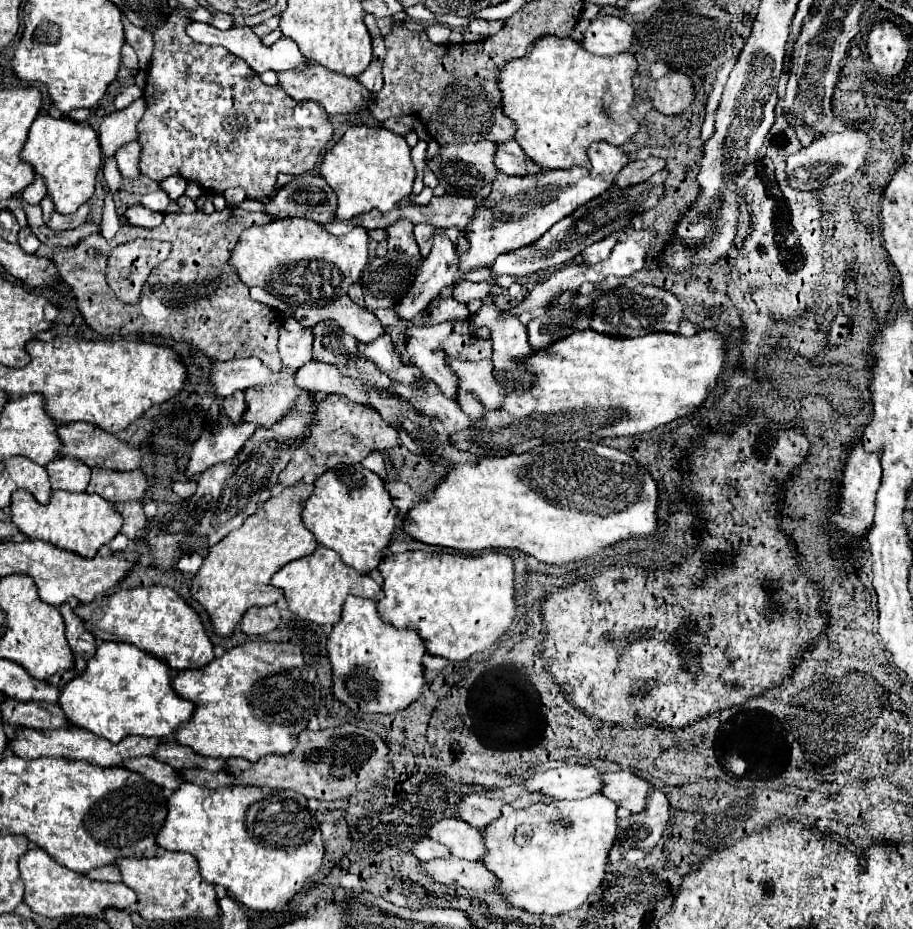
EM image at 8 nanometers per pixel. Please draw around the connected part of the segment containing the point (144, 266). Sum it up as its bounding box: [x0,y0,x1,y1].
[106,239,170,303]

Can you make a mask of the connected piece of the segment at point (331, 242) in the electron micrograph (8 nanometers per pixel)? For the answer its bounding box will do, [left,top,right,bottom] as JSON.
[230,217,368,307]

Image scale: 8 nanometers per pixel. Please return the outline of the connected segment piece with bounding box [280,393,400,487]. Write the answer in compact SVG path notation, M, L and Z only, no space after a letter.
M318 393L314 397L314 413L310 423L310 437L302 441L302 445L296 449L292 461L286 465L286 469L280 473L282 485L296 485L302 479L308 477L320 477L328 467L328 459L334 463L360 463L368 453L372 451L386 451L396 447L398 441L398 429L394 429L390 423L386 423L374 409L366 405L350 403L342 395L322 395Z

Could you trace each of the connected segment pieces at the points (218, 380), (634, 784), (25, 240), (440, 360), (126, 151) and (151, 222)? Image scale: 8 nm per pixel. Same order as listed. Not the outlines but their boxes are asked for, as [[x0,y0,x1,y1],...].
[[210,357,282,397],[602,771,652,819],[18,225,40,253],[406,321,460,401],[116,143,140,179],[124,205,162,229]]

